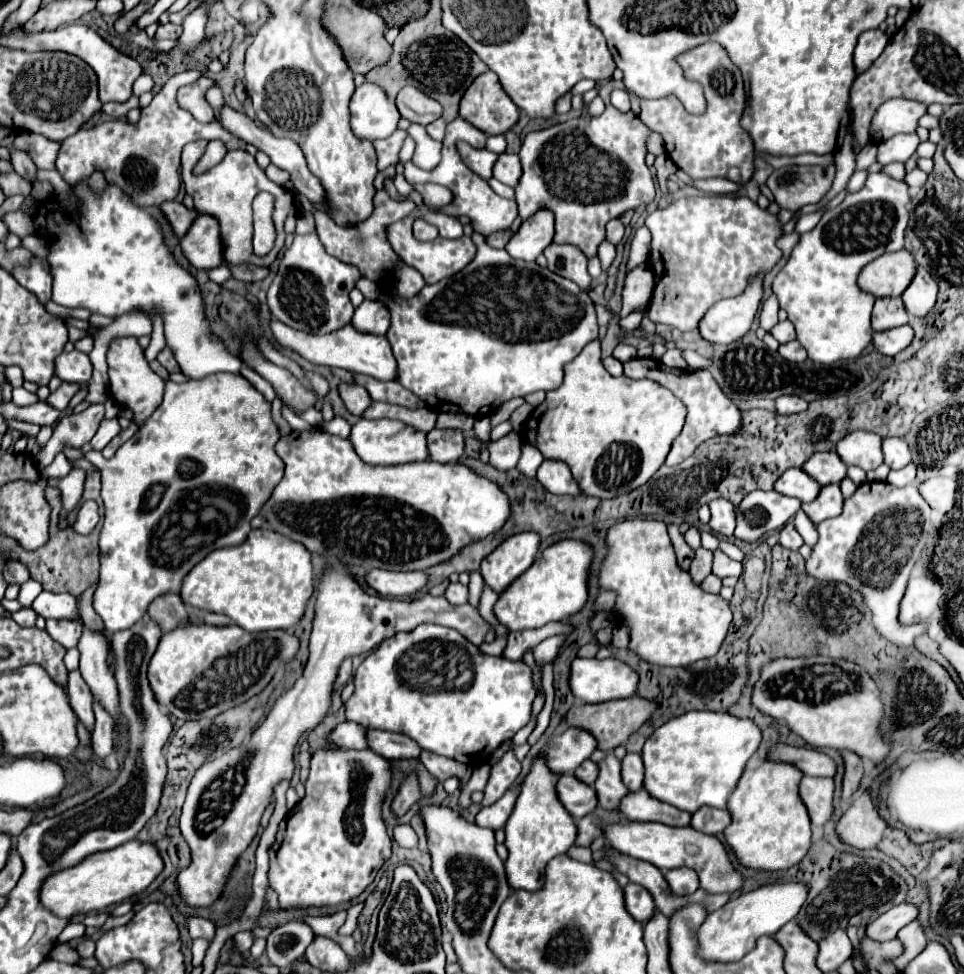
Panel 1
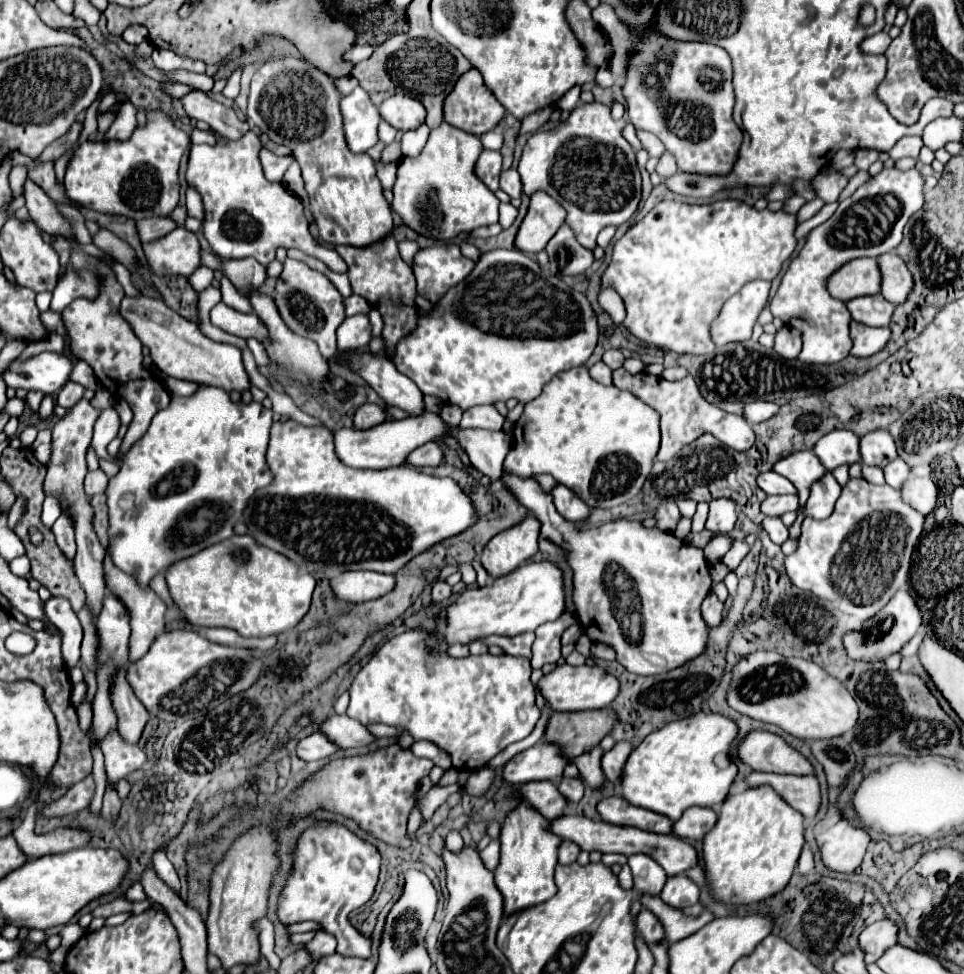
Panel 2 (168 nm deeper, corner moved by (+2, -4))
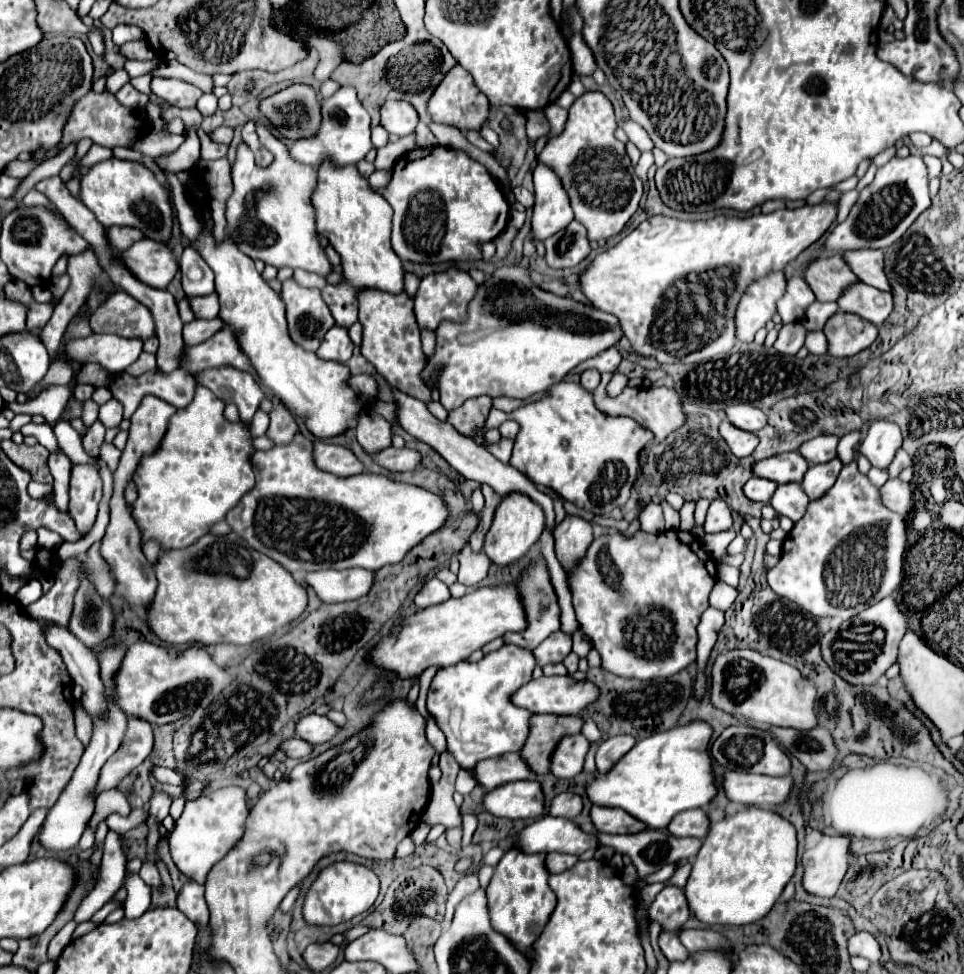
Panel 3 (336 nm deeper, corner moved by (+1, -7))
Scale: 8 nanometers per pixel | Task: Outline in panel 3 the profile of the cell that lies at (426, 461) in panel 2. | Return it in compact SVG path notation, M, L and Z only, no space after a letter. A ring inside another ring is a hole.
M385 448L383 452L373 456L373 462L379 464L381 468L389 470L389 472L407 472L407 470L415 470L419 466L419 452L417 450L409 450L409 448Z

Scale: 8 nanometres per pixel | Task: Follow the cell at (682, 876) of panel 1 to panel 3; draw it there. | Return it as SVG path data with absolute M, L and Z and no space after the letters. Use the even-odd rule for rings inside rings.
M665 886L657 894L655 902L647 908L647 918L661 924L665 932L679 932L689 916L691 912L687 908L687 900L683 890L677 886Z

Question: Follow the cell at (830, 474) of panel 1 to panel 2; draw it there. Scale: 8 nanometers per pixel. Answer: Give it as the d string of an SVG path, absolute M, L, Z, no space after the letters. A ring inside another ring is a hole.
M802 451L802 453L792 453L790 457L778 461L774 465L774 471L784 475L786 479L790 479L798 489L797 519L794 525L788 529L789 537L797 539L801 533L802 521L805 518L802 509L806 503L806 497L810 493L810 487L812 487L812 483L820 481L828 473L828 469L822 465L822 461L812 451Z

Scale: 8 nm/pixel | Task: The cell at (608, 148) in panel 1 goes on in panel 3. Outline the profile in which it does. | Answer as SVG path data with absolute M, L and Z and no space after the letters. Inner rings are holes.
M585 92L569 108L569 120L567 120L563 134L547 142L543 152L539 154L539 162L555 168L555 172L563 180L563 186L567 188L571 206L575 210L575 218L587 228L589 240L603 240L603 238L611 238L619 234L623 226L629 222L629 218L637 212L639 200L643 196L641 180L635 176L633 164L629 156L625 154L625 144L613 136L615 128L617 128L615 114L607 96L601 92Z

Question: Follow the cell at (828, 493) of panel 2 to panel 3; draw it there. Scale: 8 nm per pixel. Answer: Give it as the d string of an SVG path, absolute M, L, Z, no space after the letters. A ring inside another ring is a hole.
M833 458L827 464L813 464L803 478L803 490L807 492L807 496L815 500L815 496L821 496L823 492L827 492L827 488L835 484L835 476L839 476L837 474L839 468L843 468L843 462L839 458Z

